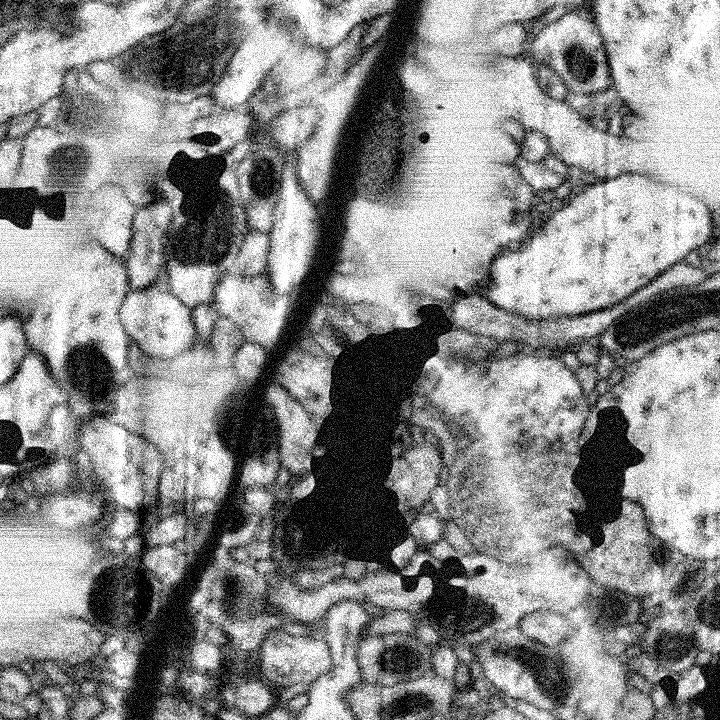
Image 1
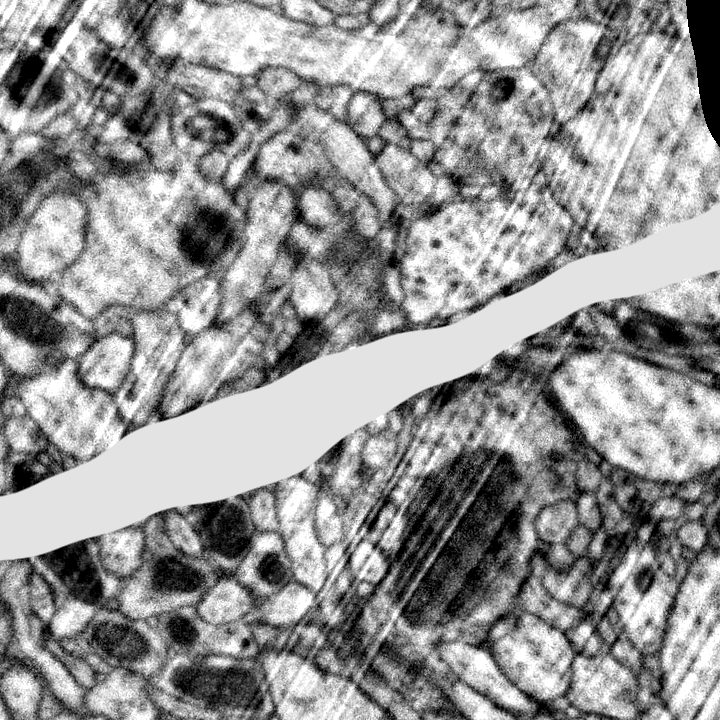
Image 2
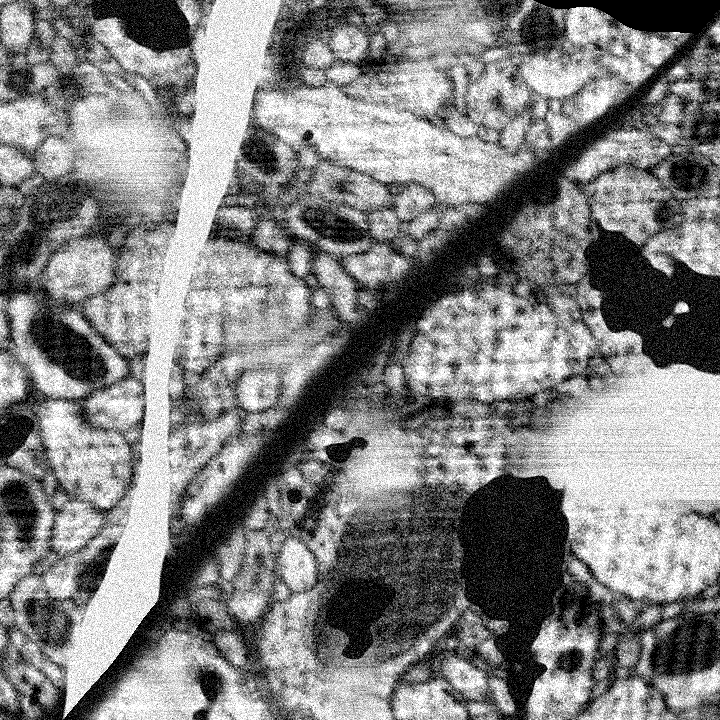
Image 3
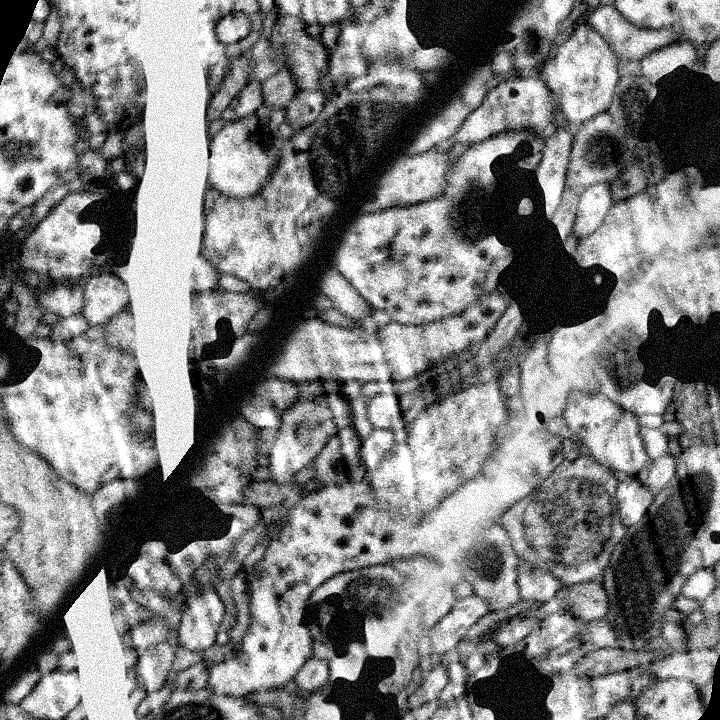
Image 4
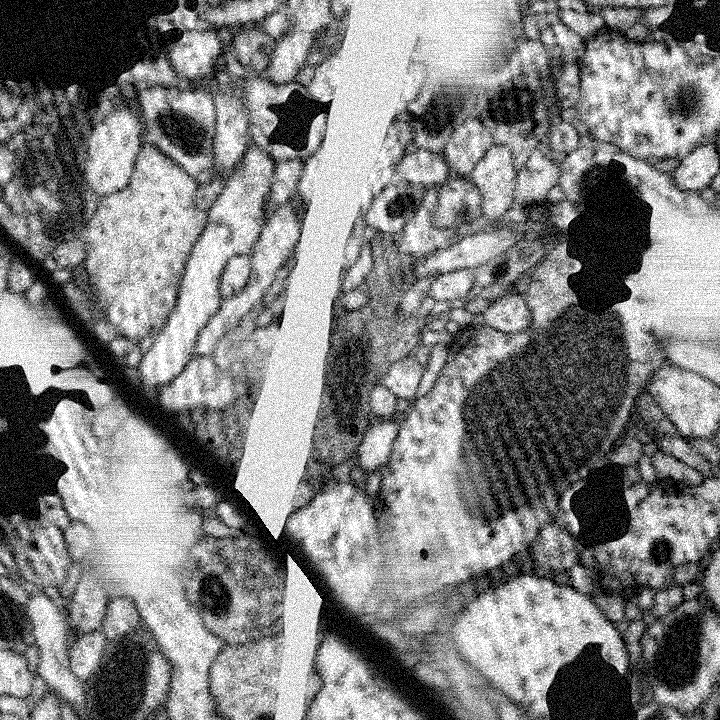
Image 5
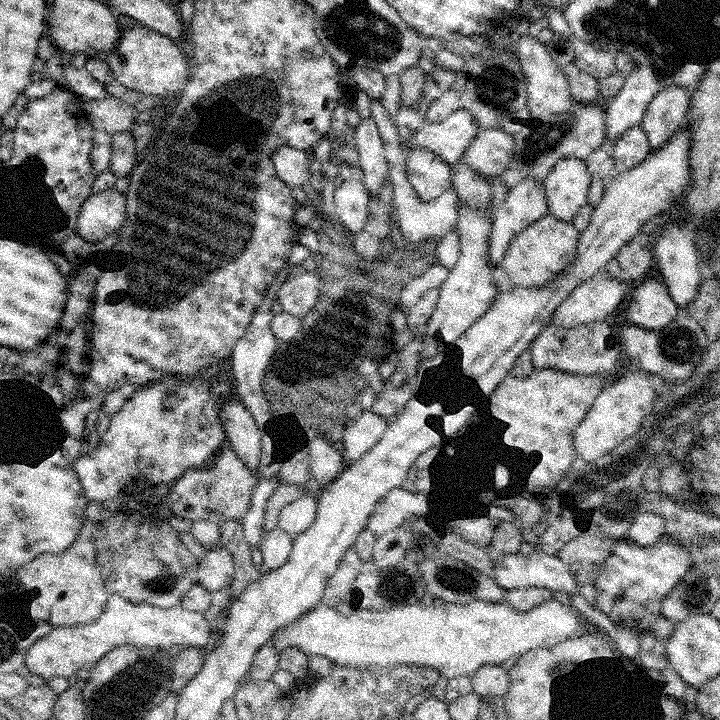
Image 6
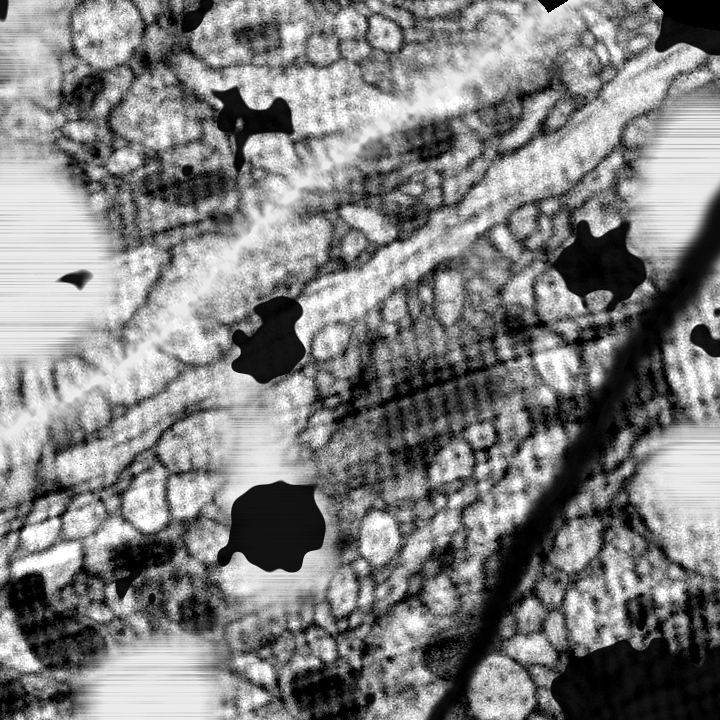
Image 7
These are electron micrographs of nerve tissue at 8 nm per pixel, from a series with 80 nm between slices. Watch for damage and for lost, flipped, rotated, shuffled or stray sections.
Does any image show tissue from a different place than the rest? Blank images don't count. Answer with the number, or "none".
4

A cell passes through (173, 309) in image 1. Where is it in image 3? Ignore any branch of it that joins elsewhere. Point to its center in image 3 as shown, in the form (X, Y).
(118, 408)

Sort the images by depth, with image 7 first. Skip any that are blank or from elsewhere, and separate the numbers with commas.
7, 6, 5, 3, 2, 1

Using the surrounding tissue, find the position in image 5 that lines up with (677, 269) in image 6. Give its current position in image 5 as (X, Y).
(222, 11)

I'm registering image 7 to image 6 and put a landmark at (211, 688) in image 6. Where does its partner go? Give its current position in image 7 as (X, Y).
(628, 97)

